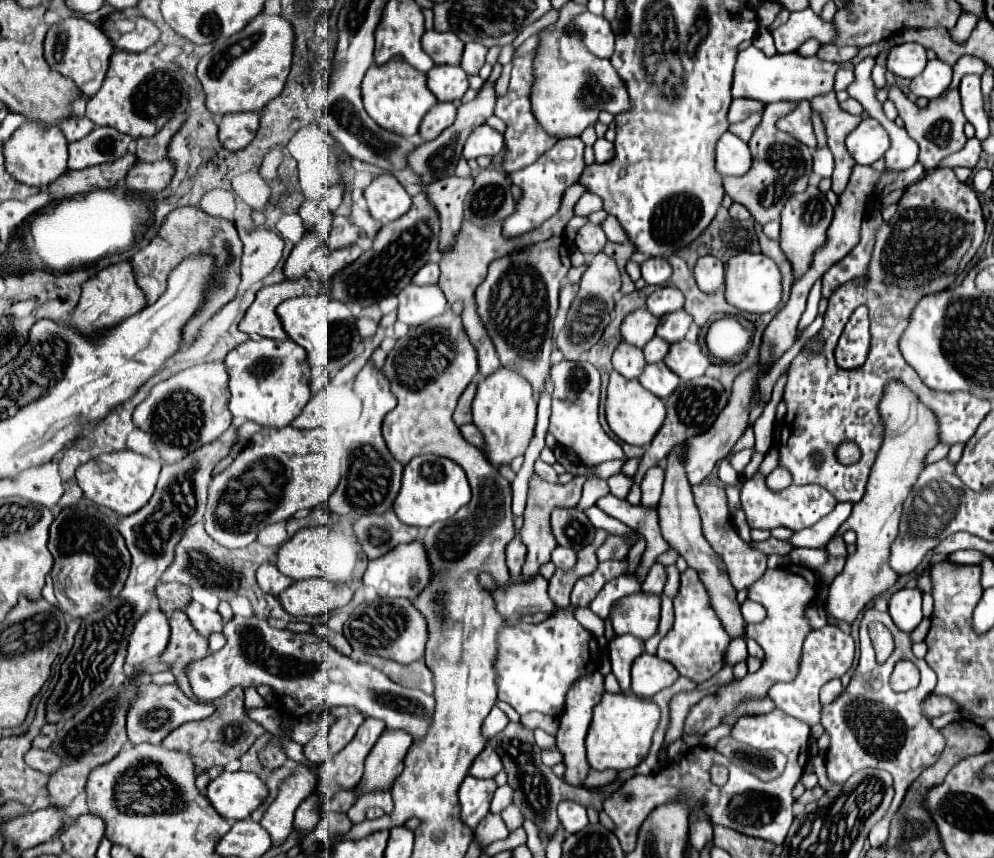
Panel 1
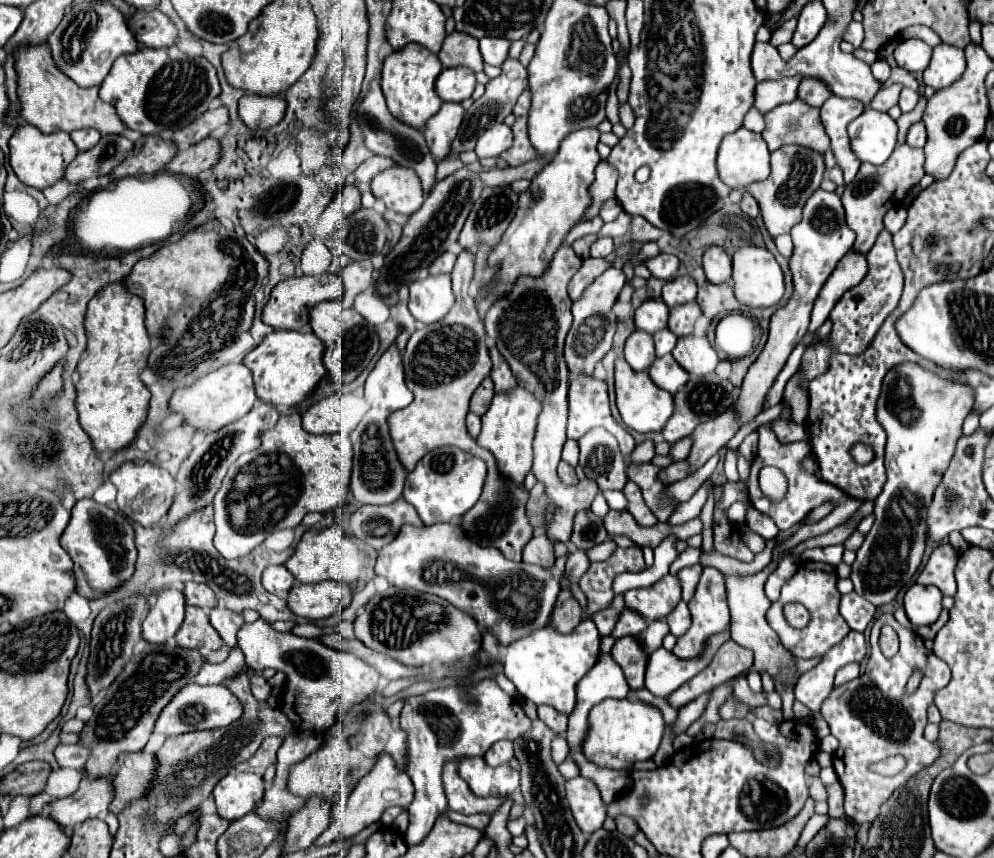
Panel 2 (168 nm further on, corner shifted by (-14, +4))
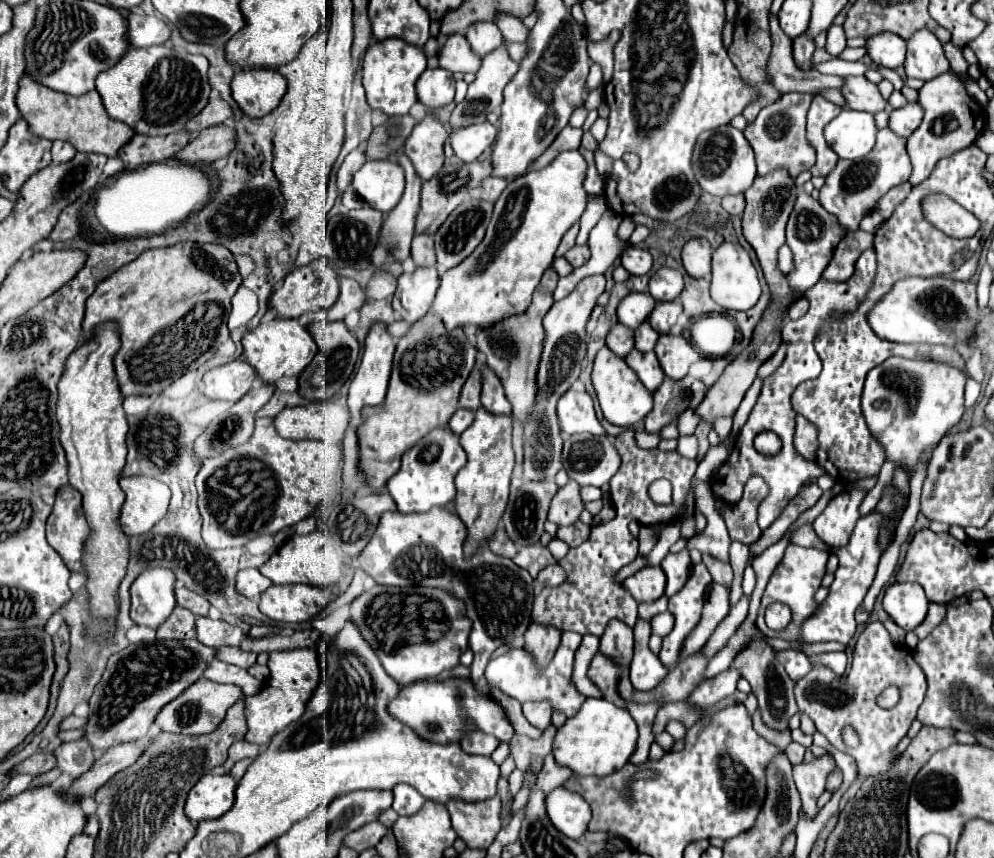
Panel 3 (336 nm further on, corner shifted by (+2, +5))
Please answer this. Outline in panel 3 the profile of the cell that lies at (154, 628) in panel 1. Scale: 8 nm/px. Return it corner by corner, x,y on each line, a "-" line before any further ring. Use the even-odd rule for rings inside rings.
166,568
144,570
130,586
130,618
138,626
158,628
174,610
174,574

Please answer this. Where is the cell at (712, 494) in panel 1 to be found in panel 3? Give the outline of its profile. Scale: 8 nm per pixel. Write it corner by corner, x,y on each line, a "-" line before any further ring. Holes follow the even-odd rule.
702,554
702,562
708,566
714,582
724,582
724,586
732,584
732,566
728,562
712,558
710,554

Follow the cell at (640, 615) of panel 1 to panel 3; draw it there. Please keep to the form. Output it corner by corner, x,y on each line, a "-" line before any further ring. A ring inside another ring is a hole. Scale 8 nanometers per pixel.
646,566
646,568
638,570
634,576
626,578
622,582
622,586
632,594
632,598
638,604
640,602
654,602
656,598
660,598
664,594
666,576
660,566
656,566
656,568

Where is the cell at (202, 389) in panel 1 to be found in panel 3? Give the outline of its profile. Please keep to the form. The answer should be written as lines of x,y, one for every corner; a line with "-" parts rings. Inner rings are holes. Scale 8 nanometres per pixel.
234,360
216,366
204,374
204,396
210,400
240,400
256,380
252,366
242,360

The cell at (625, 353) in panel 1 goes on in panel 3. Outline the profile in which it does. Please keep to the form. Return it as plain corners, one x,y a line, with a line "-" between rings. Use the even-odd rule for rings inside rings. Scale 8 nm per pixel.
616,324
606,338
606,346
620,358
626,358
634,350
634,332
624,324

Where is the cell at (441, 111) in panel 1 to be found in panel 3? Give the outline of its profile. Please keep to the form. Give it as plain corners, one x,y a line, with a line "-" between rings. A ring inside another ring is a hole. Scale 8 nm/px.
426,114
422,120
418,120
412,134
408,136
404,152
412,160
422,180
432,178
444,164
446,138
448,138
448,130
434,114

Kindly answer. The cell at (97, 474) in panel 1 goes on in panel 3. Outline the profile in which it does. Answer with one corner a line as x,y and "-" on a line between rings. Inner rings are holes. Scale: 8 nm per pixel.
122,476
120,488
126,500
120,510
120,526
128,536
148,532
168,510
170,490
164,482
150,476

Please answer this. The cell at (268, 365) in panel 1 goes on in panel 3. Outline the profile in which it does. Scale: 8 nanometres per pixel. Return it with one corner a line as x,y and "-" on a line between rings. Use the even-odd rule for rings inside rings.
272,320
262,322
258,328
248,332
242,338
242,360
248,362
256,370
256,378
264,384
274,386
280,378
296,378
304,372
310,360
316,356
318,346
310,332
304,328
300,320

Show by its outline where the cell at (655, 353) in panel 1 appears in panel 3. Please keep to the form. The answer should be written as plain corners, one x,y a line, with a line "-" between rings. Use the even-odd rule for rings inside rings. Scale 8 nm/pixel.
644,322
644,326
640,326
636,330
636,350
640,350
640,352
654,350
658,338
660,338
660,334
656,330
652,330
652,326
648,326
648,322

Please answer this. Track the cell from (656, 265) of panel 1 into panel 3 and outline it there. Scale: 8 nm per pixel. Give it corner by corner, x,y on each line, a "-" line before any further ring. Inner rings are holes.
630,246
628,250
622,252
622,266
630,274
634,274
634,276
642,276
642,274
650,272
650,268
652,268
652,256
644,248

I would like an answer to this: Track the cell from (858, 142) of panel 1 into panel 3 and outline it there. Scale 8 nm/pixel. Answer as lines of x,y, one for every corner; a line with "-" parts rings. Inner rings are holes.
844,108
824,130
826,142
832,150
846,160
858,160
868,156
876,144
874,116
868,112
854,112

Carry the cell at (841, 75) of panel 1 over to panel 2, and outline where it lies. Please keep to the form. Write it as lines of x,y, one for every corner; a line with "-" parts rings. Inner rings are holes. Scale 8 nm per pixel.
878,59
874,65
872,65
872,73
874,73
874,77
878,79
878,81
888,81
888,77
890,77
890,65
884,61
884,59

